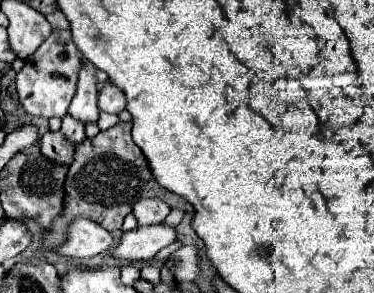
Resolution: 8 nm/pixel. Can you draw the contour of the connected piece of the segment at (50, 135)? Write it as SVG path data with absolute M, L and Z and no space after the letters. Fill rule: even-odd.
M48 131L40 137L40 151L52 161L72 163L74 143L68 137L64 137L62 131Z

